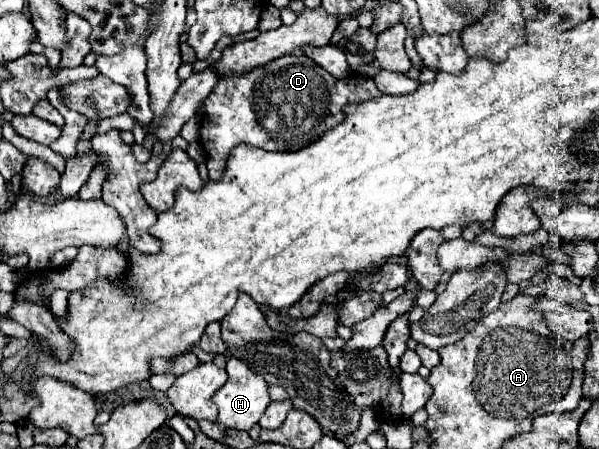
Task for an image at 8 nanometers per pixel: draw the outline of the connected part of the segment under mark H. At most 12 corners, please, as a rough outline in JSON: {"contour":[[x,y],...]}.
{"contour":[[227,360],[217,422],[249,430],[271,402],[267,382]]}

